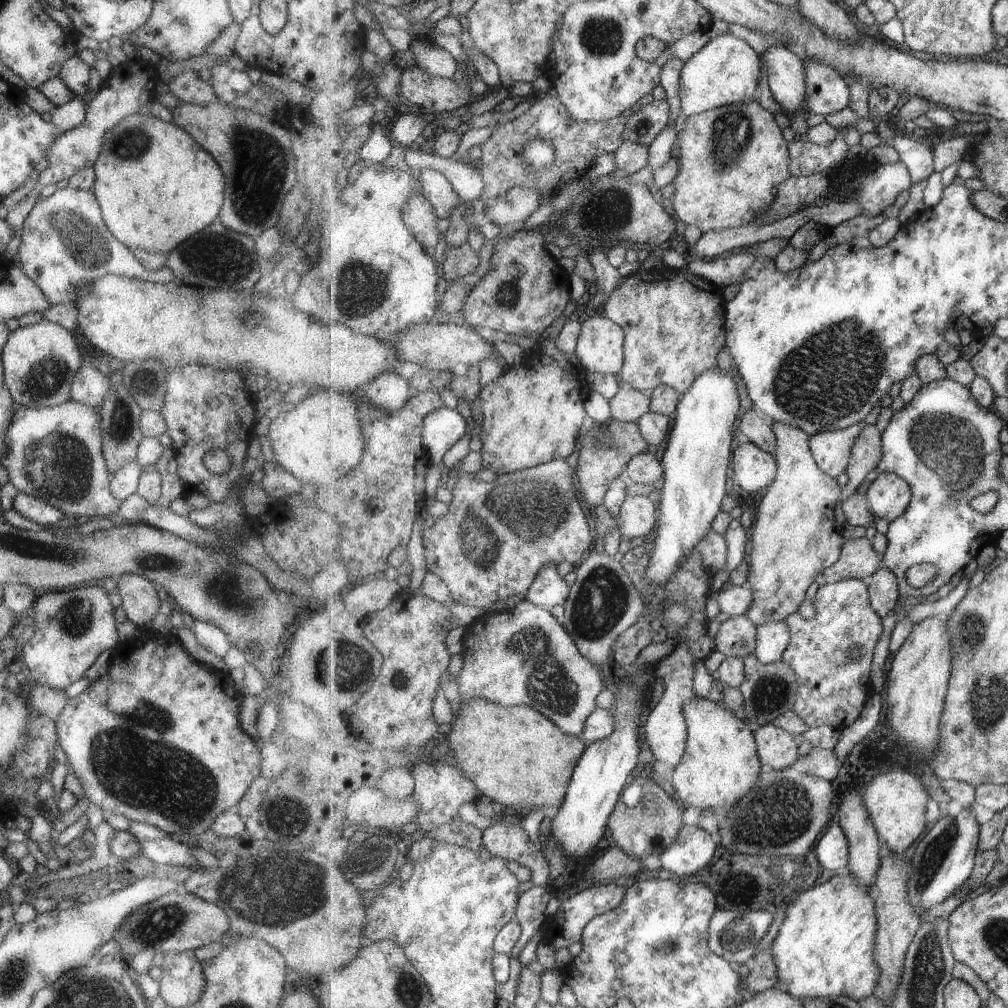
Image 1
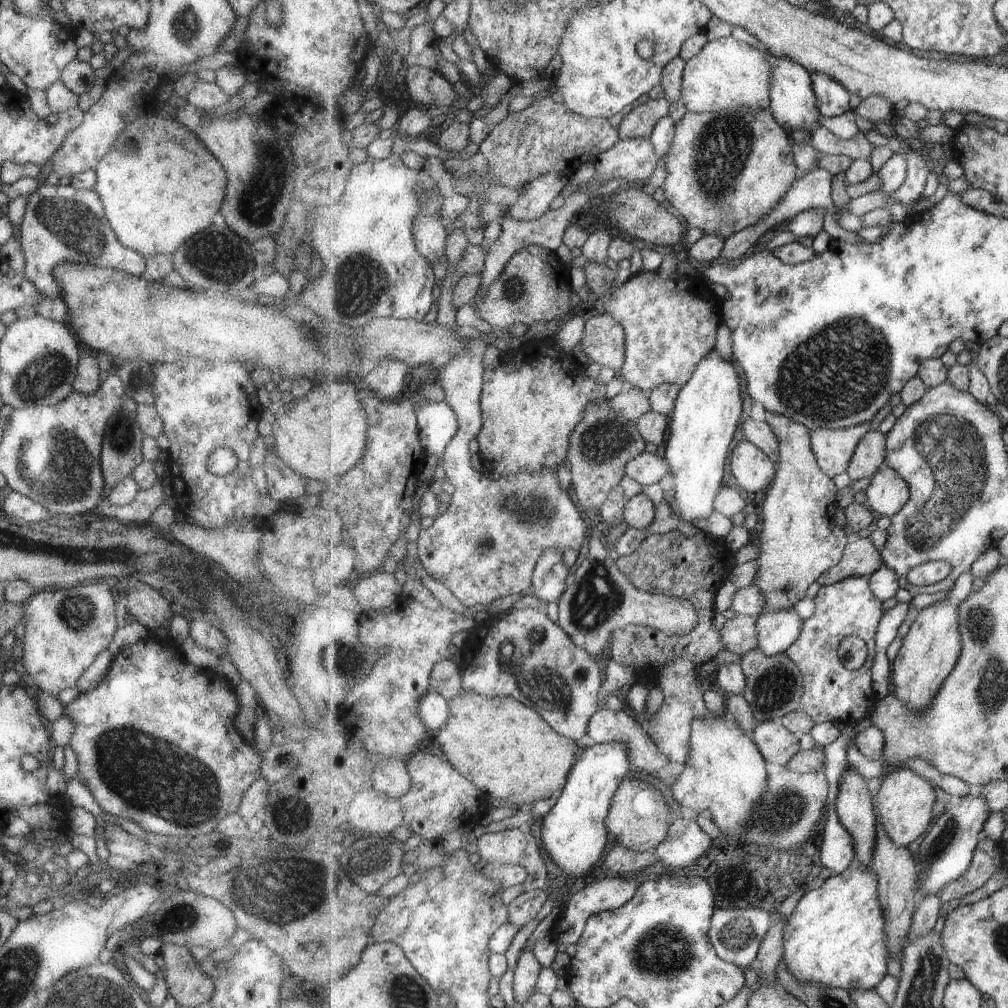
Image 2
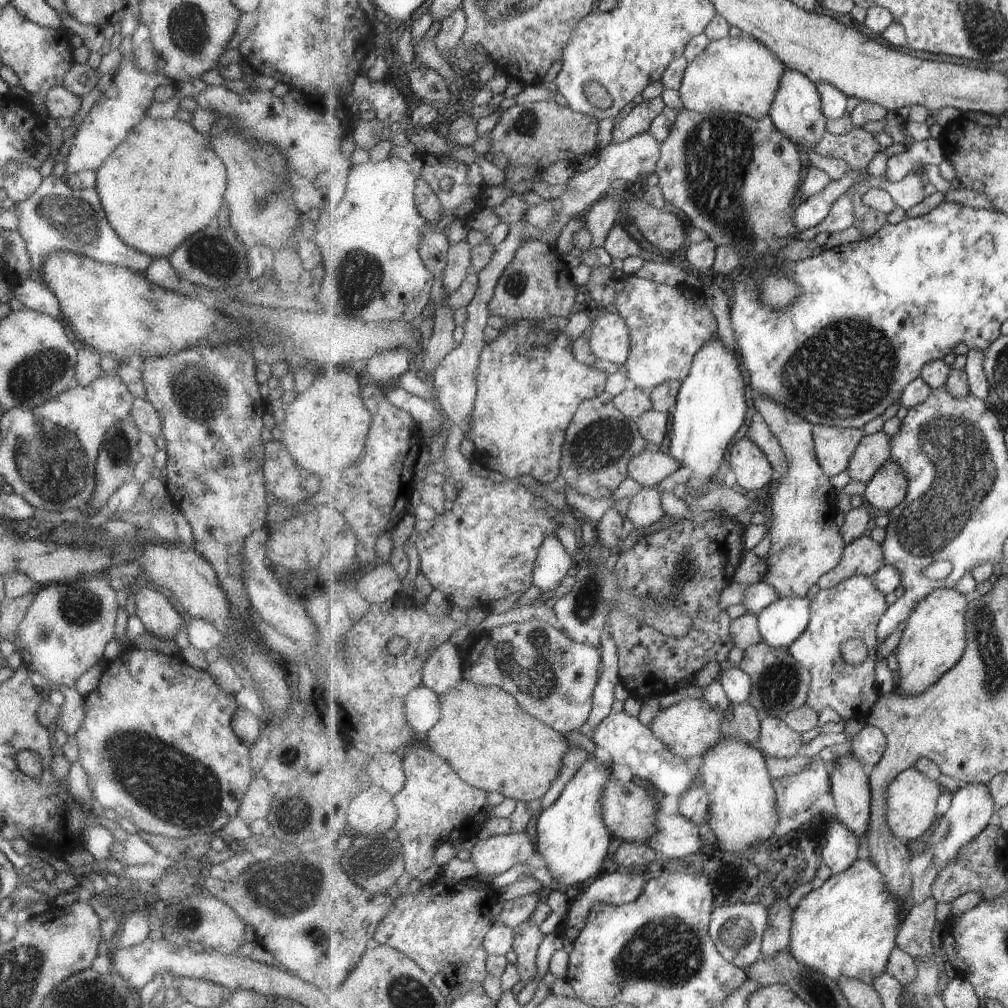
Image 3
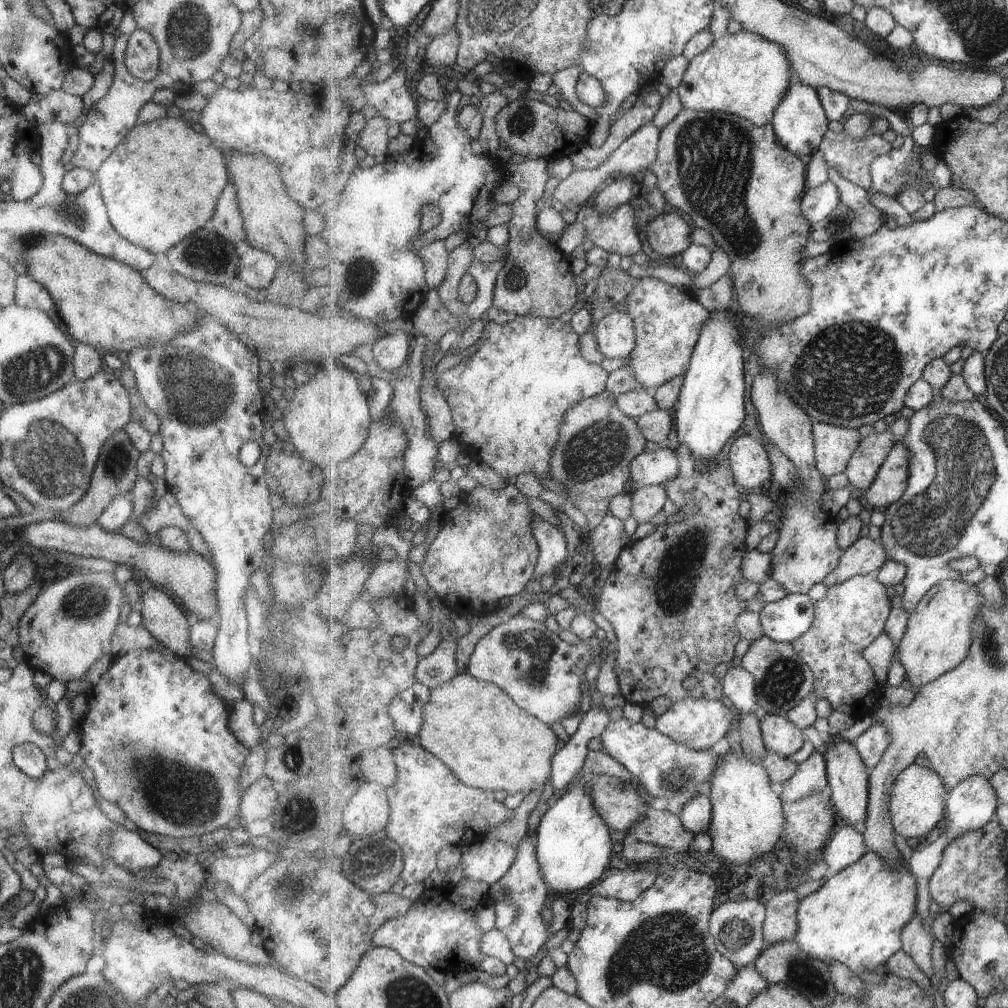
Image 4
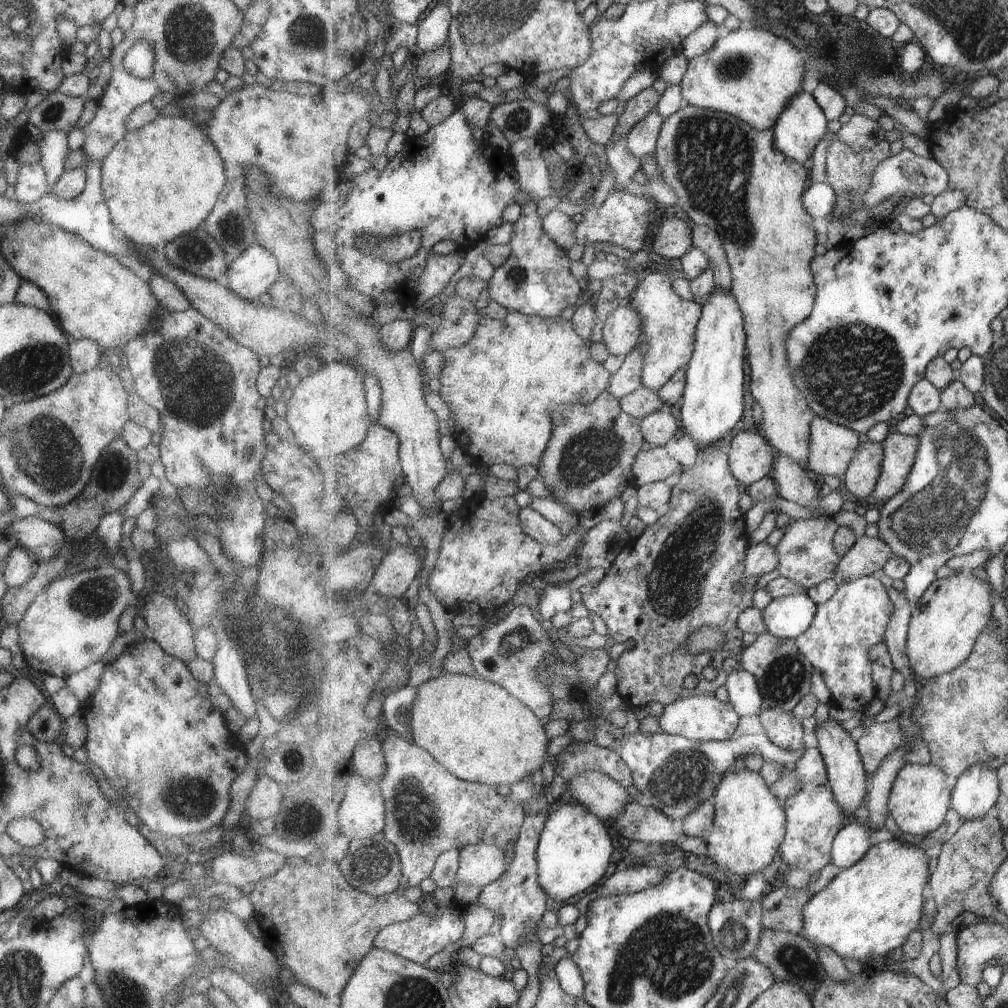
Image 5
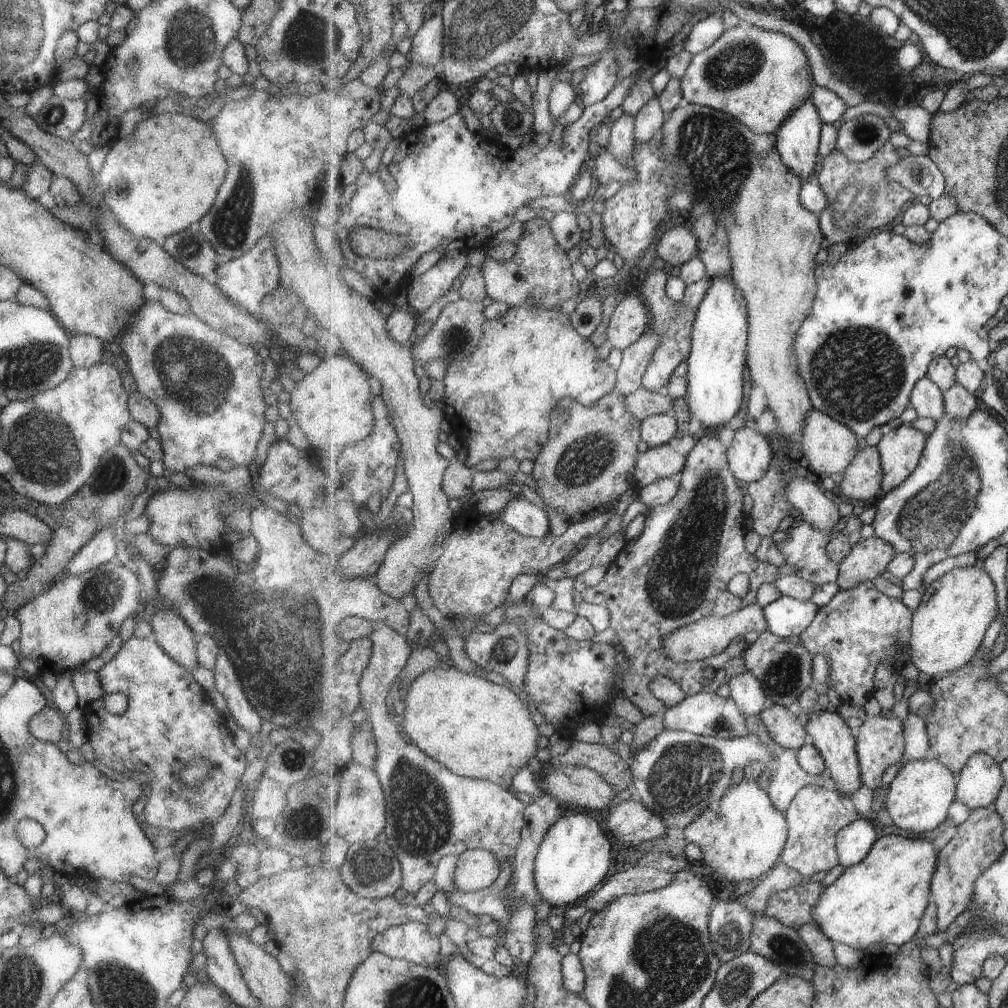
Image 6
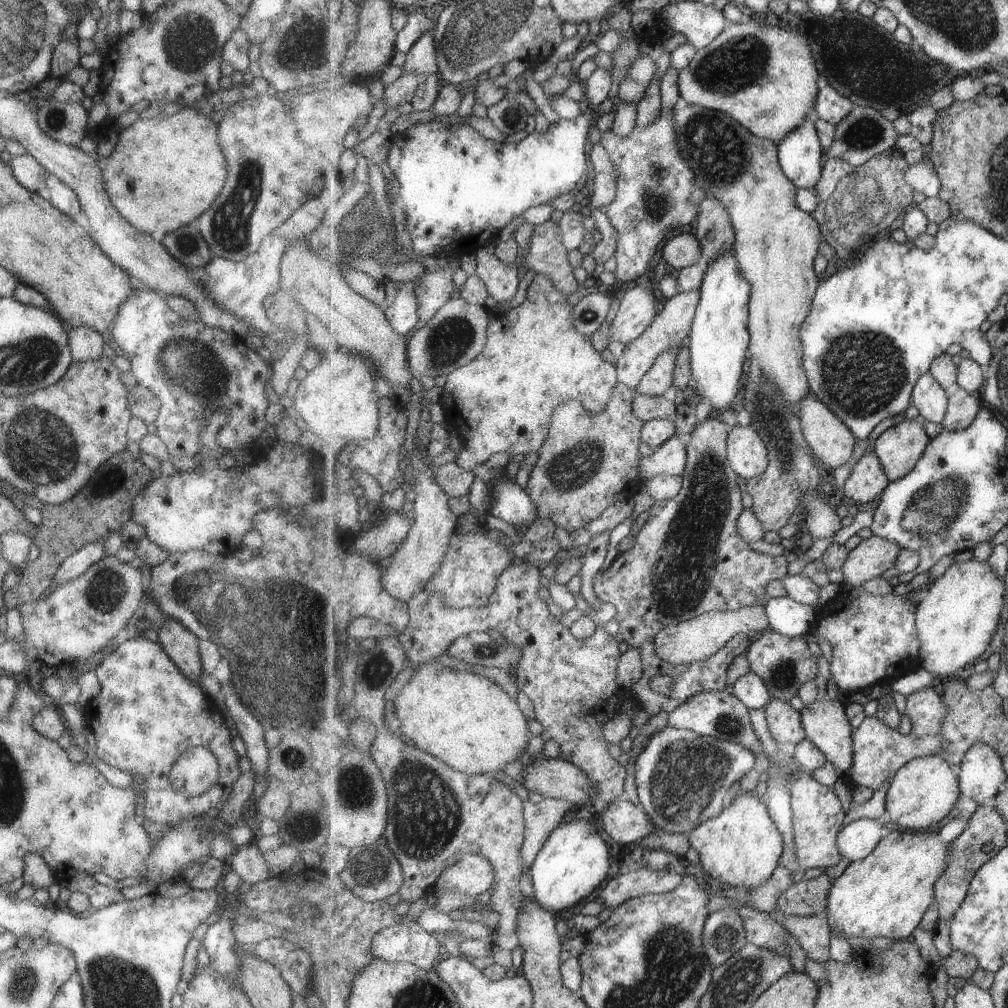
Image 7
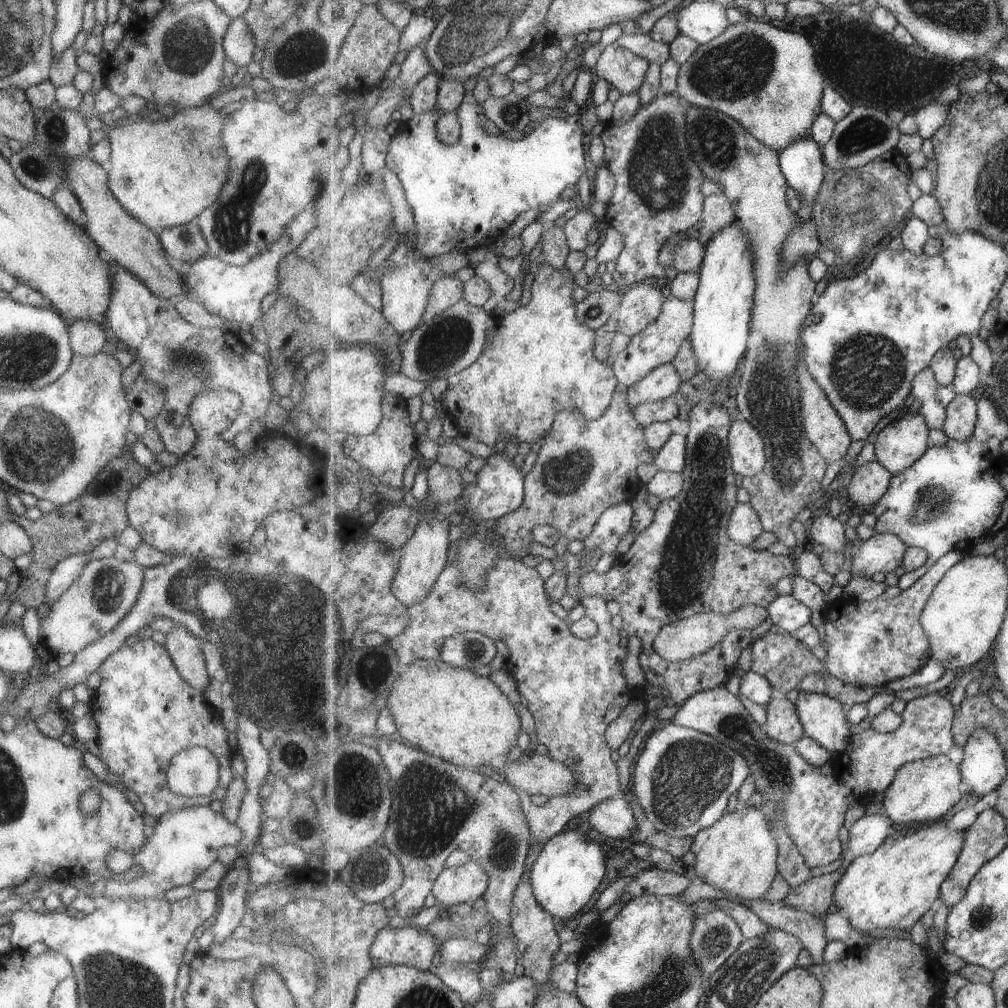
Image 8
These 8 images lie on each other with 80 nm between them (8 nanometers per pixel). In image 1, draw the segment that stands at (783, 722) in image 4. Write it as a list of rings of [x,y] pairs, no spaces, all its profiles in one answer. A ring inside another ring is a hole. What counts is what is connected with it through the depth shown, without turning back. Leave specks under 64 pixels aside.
[[[775,723],[756,726],[754,737],[764,765],[783,770],[800,758],[798,737]]]

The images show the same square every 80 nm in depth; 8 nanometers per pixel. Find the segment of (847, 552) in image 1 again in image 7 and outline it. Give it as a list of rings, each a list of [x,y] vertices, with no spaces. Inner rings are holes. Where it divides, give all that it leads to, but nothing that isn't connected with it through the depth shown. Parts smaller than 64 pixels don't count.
[[[875,535],[863,539],[850,551],[850,556],[843,566],[843,584],[851,586],[853,590],[859,590],[865,582],[894,568],[901,550],[901,546],[893,540],[885,540]]]

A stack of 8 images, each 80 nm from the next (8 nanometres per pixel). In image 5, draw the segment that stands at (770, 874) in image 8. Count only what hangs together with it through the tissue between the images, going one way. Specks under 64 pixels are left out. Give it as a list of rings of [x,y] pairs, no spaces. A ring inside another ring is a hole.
[[[733,766],[719,784],[713,799],[699,804],[680,825],[686,836],[699,837],[704,841],[711,866],[740,876],[768,871],[779,858],[786,840],[786,810],[759,773],[745,768],[735,772]]]

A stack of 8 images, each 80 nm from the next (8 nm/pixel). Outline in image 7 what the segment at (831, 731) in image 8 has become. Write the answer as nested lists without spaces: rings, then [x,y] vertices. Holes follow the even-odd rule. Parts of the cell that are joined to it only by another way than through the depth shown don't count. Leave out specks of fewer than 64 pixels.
[[[824,698],[804,706],[802,710],[803,727],[806,729],[806,736],[811,740],[833,765],[836,774],[844,780],[851,778],[851,770],[853,770],[853,728],[849,723],[849,718],[845,712],[845,701],[829,700]]]

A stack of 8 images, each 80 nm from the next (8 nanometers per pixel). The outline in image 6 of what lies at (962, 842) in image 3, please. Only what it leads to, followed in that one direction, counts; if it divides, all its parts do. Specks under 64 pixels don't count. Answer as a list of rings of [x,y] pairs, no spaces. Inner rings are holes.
[[[985,752],[971,756],[970,762],[957,774],[956,800],[965,804],[971,813],[979,808],[994,805],[1006,786],[1000,764]]]

